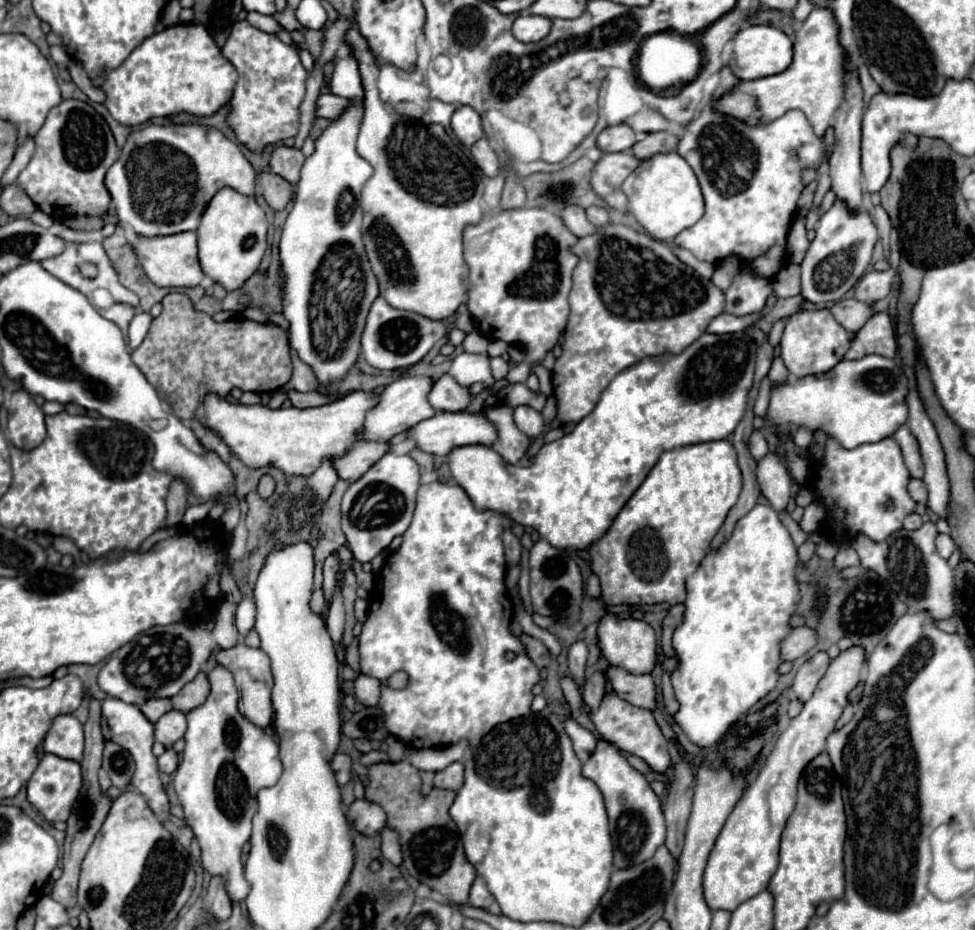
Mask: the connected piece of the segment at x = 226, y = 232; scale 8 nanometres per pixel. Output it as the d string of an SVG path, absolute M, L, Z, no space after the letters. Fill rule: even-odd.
M225 187L207 205L197 229L197 237L199 263L203 273L215 283L221 283L225 291L235 291L243 287L243 283L257 271L263 259L263 253L267 249L267 219L253 197Z

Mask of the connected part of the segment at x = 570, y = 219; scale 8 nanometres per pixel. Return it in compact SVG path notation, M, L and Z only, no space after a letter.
M567 205L563 211L561 211L561 217L567 225L567 229L571 233L575 233L577 237L585 237L589 233L595 233L597 227L593 223L589 223L587 215L585 215L585 209L577 207L577 205Z

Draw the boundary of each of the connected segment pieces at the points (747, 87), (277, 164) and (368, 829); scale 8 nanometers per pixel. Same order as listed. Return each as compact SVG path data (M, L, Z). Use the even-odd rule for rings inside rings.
M817 7L799 25L793 41L793 63L777 75L761 77L755 81L739 81L733 89L715 99L713 109L745 121L747 125L769 123L791 109L799 109L809 119L817 137L829 129L835 111L843 103L845 83L845 51L839 45L837 23L829 9Z
M285 145L275 147L271 153L271 161L269 161L271 171L287 179L291 185L297 185L303 163L305 163L305 155L299 149L285 147Z
M355 799L349 807L347 807L347 819L349 823L353 823L353 827L363 833L363 835L377 835L387 821L385 811L375 805L369 803L365 799Z

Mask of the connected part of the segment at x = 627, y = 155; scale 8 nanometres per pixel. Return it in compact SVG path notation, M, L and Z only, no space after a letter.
M631 151L621 153L605 153L593 167L591 187L593 191L615 211L627 215L627 197L621 191L625 177L637 169L639 159L633 157Z

